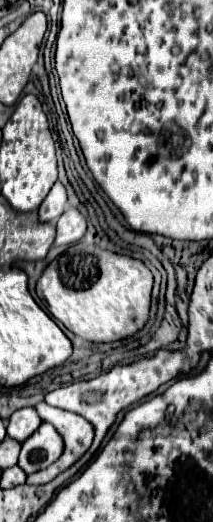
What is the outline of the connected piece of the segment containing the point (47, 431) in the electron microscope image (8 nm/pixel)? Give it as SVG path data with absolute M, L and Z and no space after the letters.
M41 423L37 427L37 433L33 433L33 437L23 441L23 449L21 449L17 465L27 475L31 475L55 463L61 453L63 453L61 435L55 431L51 423Z

